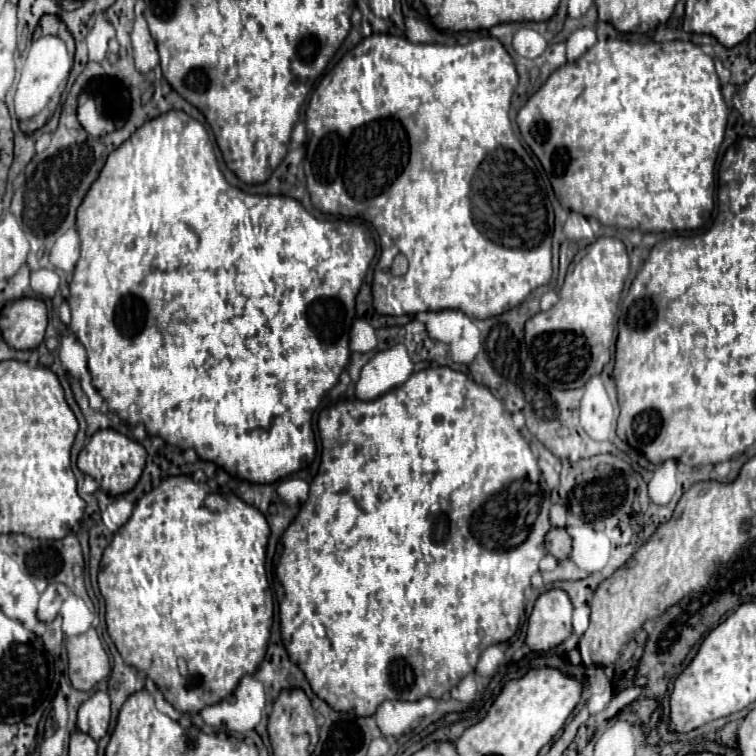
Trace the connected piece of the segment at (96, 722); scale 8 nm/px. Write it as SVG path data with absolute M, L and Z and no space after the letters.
M95 691L77 713L77 729L91 735L95 741L99 741L107 729L109 729L109 695L105 691Z

